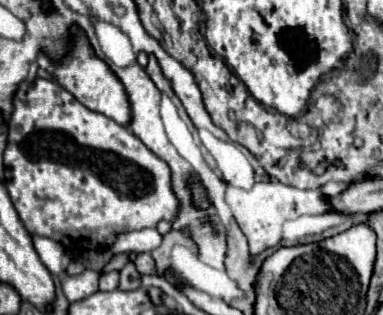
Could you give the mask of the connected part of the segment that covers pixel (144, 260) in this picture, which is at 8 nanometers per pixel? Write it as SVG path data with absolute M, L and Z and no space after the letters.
M140 252L136 258L134 258L134 266L140 274L154 274L156 272L156 266L154 266L154 260L150 256L150 252Z

